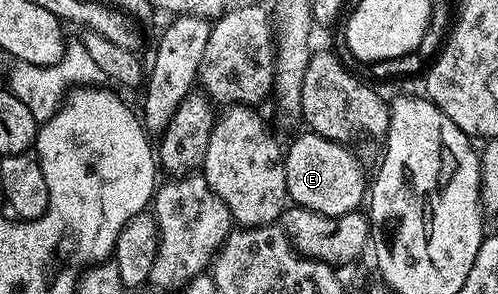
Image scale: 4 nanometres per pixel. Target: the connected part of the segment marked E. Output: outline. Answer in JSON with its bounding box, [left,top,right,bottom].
[284,132,366,216]

